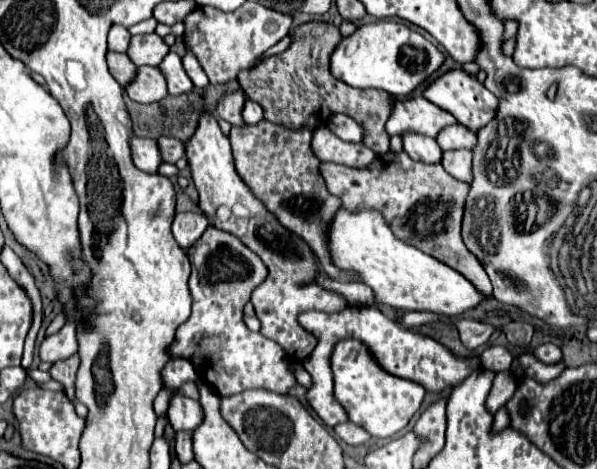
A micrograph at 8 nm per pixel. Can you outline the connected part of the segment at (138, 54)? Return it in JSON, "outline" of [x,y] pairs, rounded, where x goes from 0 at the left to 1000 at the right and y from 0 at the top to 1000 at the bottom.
{"outline":[[[263,70],[226,75],[219,83],[216,109],[213,109],[216,126],[229,143],[240,143],[240,139],[270,139],[270,126],[280,113],[283,113],[283,96]]]}

